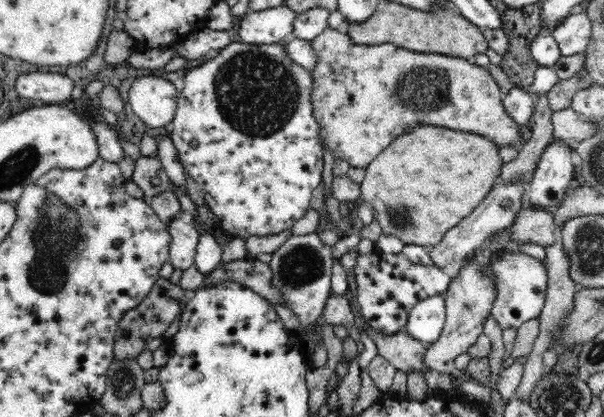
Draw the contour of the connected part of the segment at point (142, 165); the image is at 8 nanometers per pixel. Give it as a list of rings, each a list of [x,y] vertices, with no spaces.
[[[140,157],[136,161],[134,169],[134,183],[144,191],[144,201],[150,201],[152,197],[172,191],[170,177],[158,157]]]

